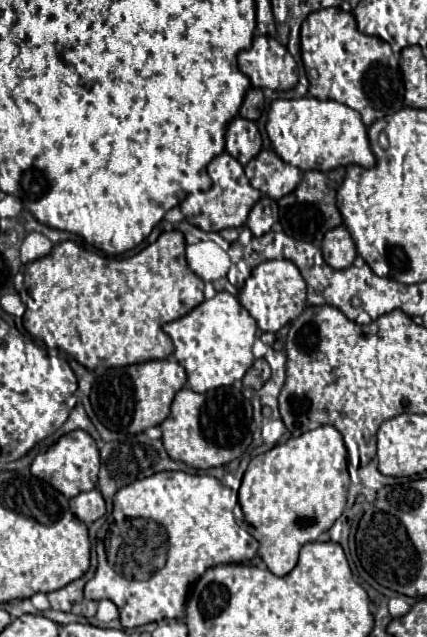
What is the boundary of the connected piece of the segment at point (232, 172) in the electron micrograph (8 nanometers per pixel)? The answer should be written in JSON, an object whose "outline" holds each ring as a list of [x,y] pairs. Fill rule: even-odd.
{"outline":[[[222,152],[220,156],[216,156],[210,166],[208,166],[208,176],[212,178],[212,188],[208,192],[200,192],[200,194],[190,194],[182,204],[180,210],[184,214],[184,218],[198,226],[204,232],[218,232],[224,228],[232,228],[232,226],[244,226],[248,212],[252,210],[252,206],[260,200],[260,192],[256,188],[250,186],[242,164],[232,158],[228,152]]]}

